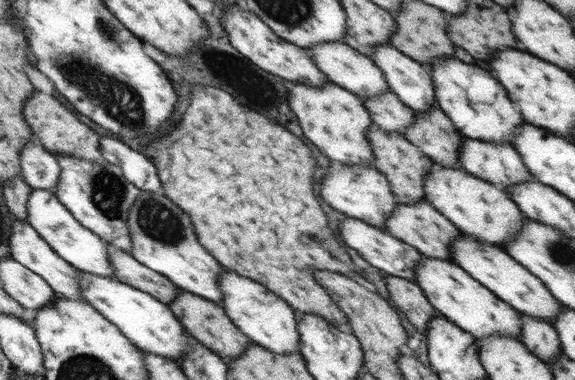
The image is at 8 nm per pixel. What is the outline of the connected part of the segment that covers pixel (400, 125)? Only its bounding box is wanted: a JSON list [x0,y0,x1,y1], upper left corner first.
[362,90,416,135]

